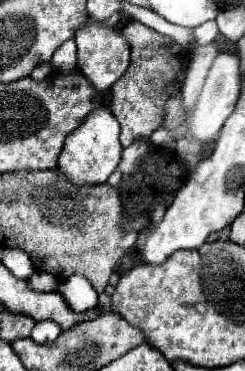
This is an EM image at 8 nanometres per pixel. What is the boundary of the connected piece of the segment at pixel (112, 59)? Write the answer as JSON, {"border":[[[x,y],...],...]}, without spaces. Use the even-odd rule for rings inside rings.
{"border":[[[88,18],[88,22],[76,32],[74,40],[78,44],[78,66],[98,92],[108,90],[126,72],[130,64],[130,46],[118,26],[106,26],[104,22]]]}

